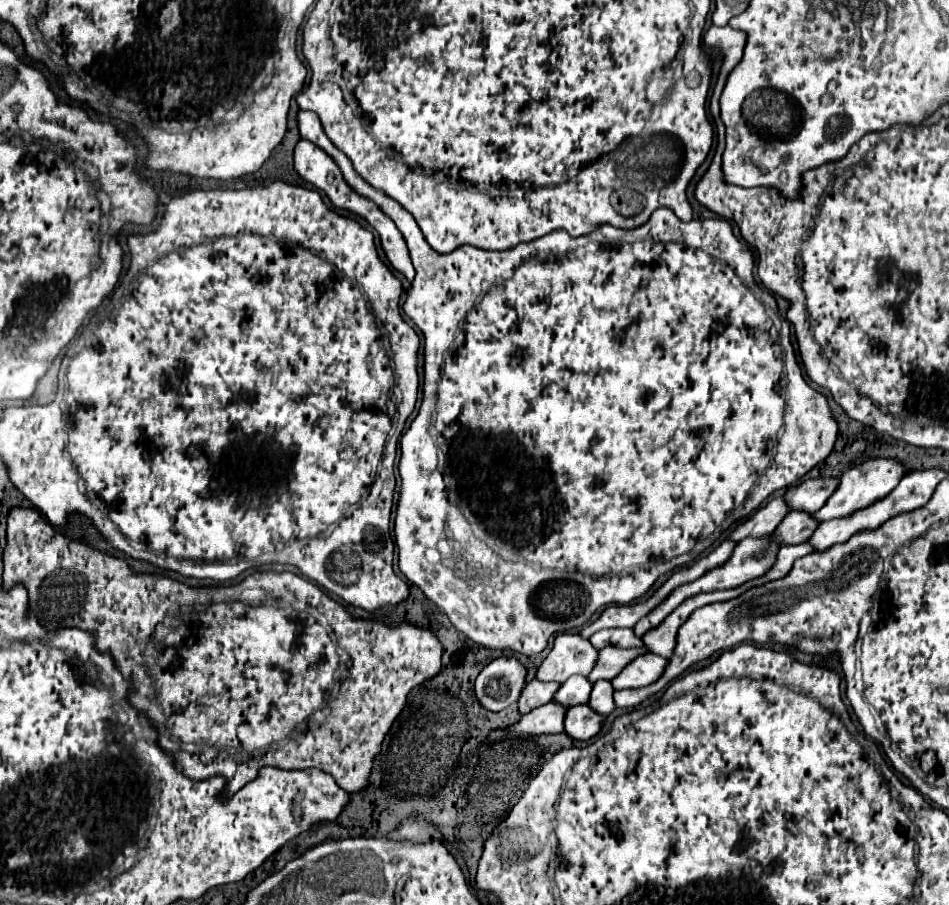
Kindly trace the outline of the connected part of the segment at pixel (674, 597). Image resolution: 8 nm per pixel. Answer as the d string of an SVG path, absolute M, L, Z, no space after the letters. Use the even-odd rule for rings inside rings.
M746 537L742 539L738 545L736 545L736 553L732 553L732 557L728 559L728 565L724 565L724 569L712 569L712 573L696 579L694 583L688 583L688 585L680 585L678 589L672 591L672 595L668 597L668 601L664 601L664 605L656 607L650 617L644 617L644 621L640 621L640 625L634 627L634 633L638 637L644 637L650 629L658 627L682 601L686 601L688 597L692 595L698 595L698 593L706 593L706 591L718 591L718 589L734 589L746 581L752 581L752 579L758 579L762 577L764 573L768 573L772 569L772 565L776 563L776 555L780 551L780 543L772 537Z

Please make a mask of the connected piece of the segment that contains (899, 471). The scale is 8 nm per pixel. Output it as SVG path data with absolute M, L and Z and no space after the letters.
M876 457L876 459L868 459L864 461L864 465L856 465L856 467L850 467L842 479L840 479L840 485L838 489L834 491L834 495L826 501L826 505L814 515L818 521L830 521L830 519L836 519L836 517L846 517L850 513L854 513L856 509L864 509L868 505L872 505L874 501L886 497L898 483L900 479L908 473L906 465L896 461L896 459L886 459L886 457Z

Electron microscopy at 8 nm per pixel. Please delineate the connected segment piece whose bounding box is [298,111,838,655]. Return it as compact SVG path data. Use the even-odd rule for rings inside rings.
M300 111L298 127L302 139L312 141L334 159L344 181L356 189L358 195L370 199L382 213L392 217L410 249L416 279L404 303L404 313L424 333L424 383L420 411L400 441L402 457L398 469L402 481L394 519L398 567L406 579L418 585L424 595L448 615L452 625L474 643L486 649L510 649L522 655L542 653L550 637L580 629L598 609L608 605L628 605L634 599L644 597L660 575L694 561L706 547L710 547L722 533L722 523L734 509L748 517L774 491L802 479L834 449L838 421L832 415L828 399L804 381L802 367L790 341L790 323L780 315L776 299L752 277L754 253L746 241L736 239L732 225L726 219L684 223L674 217L672 209L660 207L652 213L648 223L636 229L598 225L598 229L582 237L568 237L566 231L556 231L520 243L514 249L480 251L464 245L448 255L440 255L426 243L420 227L406 209L400 209L400 205L390 197L384 197L384 193L376 193L356 175L348 157L326 137L316 113ZM440 457L444 457L448 469L452 469L452 465L472 465L472 469L480 469L480 477L456 479L458 495L474 497L474 515L478 520L468 521L459 506L450 504L448 491L452 489L452 479L448 477L448 471L440 469Z

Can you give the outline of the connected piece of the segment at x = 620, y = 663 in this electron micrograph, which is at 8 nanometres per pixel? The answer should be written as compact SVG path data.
M604 647L604 649L600 649L600 661L596 663L596 669L592 669L592 673L588 675L588 679L592 683L598 681L598 679L614 679L616 675L620 675L620 671L630 661L634 661L642 653L648 653L648 647L640 647L640 649Z

